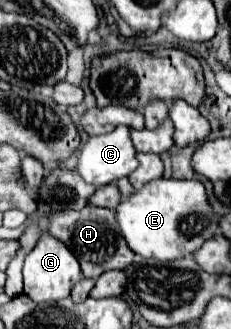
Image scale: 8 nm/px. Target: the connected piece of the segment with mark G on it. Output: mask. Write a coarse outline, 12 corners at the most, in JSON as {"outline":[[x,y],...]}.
{"outline":[[47,230],[25,256],[23,292],[67,298],[81,280],[71,250]]}

